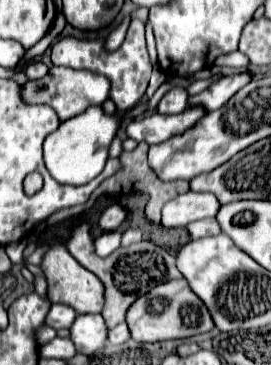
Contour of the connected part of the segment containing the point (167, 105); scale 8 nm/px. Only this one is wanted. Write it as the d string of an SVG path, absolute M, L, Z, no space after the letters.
M173 86L161 98L161 102L157 106L157 112L161 112L161 114L179 114L179 112L183 112L187 108L187 98L189 98L189 94L187 94L185 88Z

